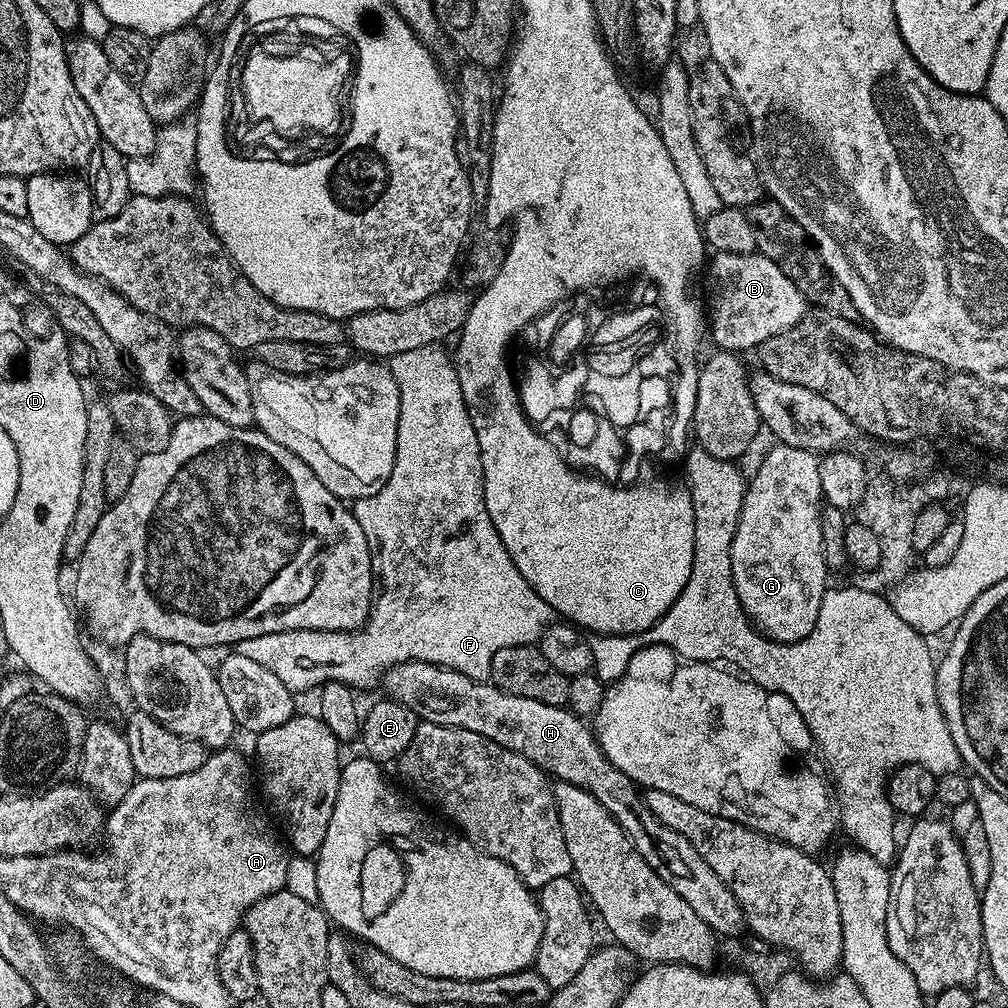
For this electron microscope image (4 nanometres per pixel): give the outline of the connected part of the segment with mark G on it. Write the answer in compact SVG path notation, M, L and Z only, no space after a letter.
M777 443L764 456L764 461L756 468L756 473L750 476L748 488L744 491L744 505L738 518L738 526L732 543L732 581L736 583L736 593L740 599L742 610L752 621L756 631L763 632L769 640L777 640L780 644L793 644L810 634L818 622L818 610L822 606L824 593L830 587L830 570L824 561L824 547L822 546L822 526L820 525L820 507L822 504L822 478L820 477L820 460L817 453L798 450L798 446L786 446Z

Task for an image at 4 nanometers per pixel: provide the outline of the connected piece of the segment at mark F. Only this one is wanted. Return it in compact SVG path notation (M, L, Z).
M440 344L418 346L418 350L406 350L406 354L398 354L391 357L390 360L392 377L394 382L398 382L398 394L400 395L398 442L396 443L394 470L390 474L386 486L382 486L382 490L378 490L378 494L370 494L351 505L358 526L362 526L362 530L366 534L366 542L372 555L372 575L378 585L378 591L374 596L374 607L368 616L367 624L362 628L357 628L354 632L290 630L289 632L262 634L258 638L246 638L240 644L235 645L235 655L250 658L251 661L258 662L258 666L266 666L266 670L270 670L270 674L278 674L278 678L287 688L293 690L314 688L316 690L333 680L347 684L353 690L371 689L377 683L378 677L387 672L389 668L393 668L395 664L406 664L411 660L437 664L443 668L458 670L475 680L487 681L491 677L494 654L498 654L498 650L523 644L535 645L548 625L553 623L552 607L533 590L530 582L526 582L526 578L522 578L522 574L518 574L518 566L514 566L510 554L506 554L506 546L502 546L502 538L498 538L498 530L494 530L494 522L490 522L490 514L486 510L486 498L484 497L484 471L478 446L478 434L474 430L474 422L470 418L468 407L462 398L462 386L458 382L456 364L442 349Z

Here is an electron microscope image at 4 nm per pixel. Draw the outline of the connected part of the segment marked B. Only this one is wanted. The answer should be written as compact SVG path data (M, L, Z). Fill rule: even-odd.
M717 252L707 261L706 272L707 268L709 312L707 308L706 316L712 319L712 340L717 349L737 354L744 354L747 348L759 349L766 338L790 330L790 326L806 315L806 301L798 286L770 258Z

